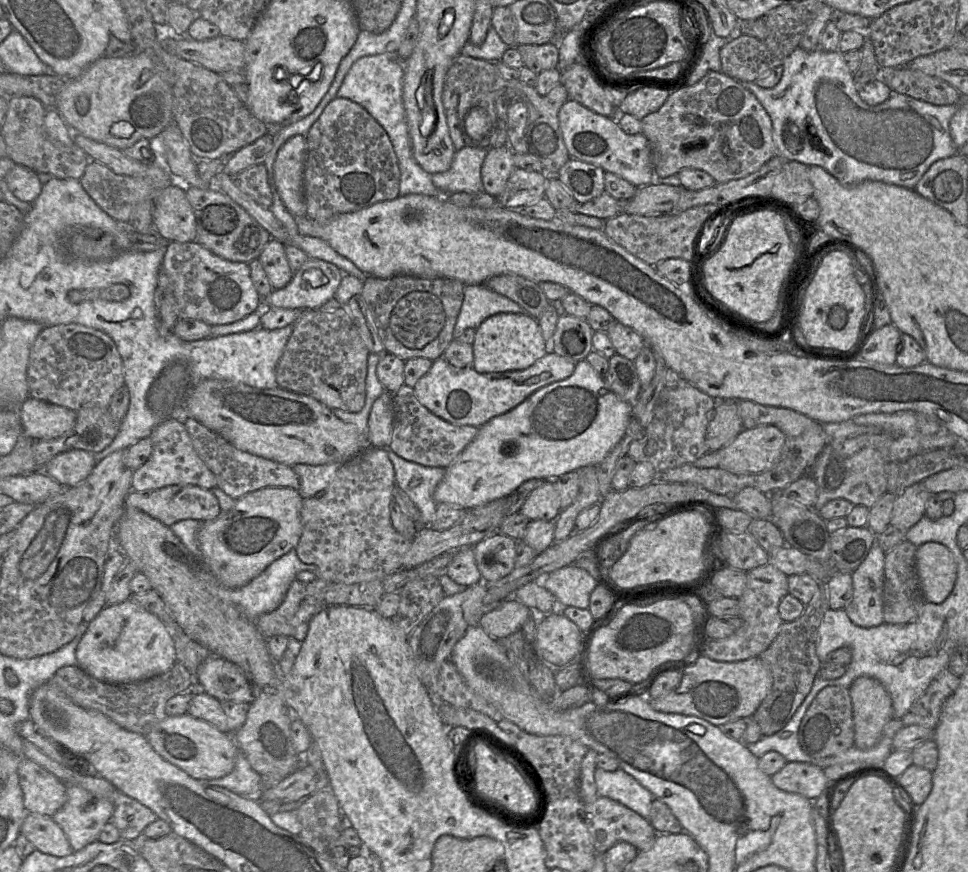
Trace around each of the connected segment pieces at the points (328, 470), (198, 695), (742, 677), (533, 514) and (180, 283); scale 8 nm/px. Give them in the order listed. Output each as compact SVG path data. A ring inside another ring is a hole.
M328 463L322 465L295 464L292 466L298 475L300 486L298 492L305 500L314 497L325 490L333 480L336 471L343 463Z
M193 691L188 714L212 724L223 733L235 732L229 727L221 702L203 691Z
M698 654L694 663L682 671L681 682L674 691L648 700L656 711L695 716L722 726L737 719L750 719L769 694L772 683L771 672L760 657L719 662Z
M544 481L534 489L520 509L530 521L555 521L560 512L560 498L553 481Z
M196 242L167 243L161 269L171 282L180 318L200 320L210 326L230 324L257 311L264 301L251 280L248 263L223 259Z

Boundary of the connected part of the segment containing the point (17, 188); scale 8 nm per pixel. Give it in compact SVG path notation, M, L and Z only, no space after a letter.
M15 165L4 179L9 191L20 201L32 204L41 193L37 173L24 166Z

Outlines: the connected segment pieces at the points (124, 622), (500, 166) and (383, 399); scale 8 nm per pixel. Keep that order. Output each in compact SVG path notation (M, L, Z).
M130 600L106 605L89 623L76 650L77 666L106 683L133 683L162 675L177 661L170 628Z
M509 146L488 149L481 168L482 183L487 194L496 198L504 191L516 168L513 155L514 152Z
M385 391L373 403L368 417L367 439L371 446L390 448L393 420L392 393Z

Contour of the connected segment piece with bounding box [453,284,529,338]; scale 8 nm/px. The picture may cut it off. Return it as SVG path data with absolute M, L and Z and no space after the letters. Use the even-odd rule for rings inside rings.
M485 284L466 285L462 307L453 331L454 337L458 338L466 328L477 328L489 316L503 312L529 314L519 304Z

